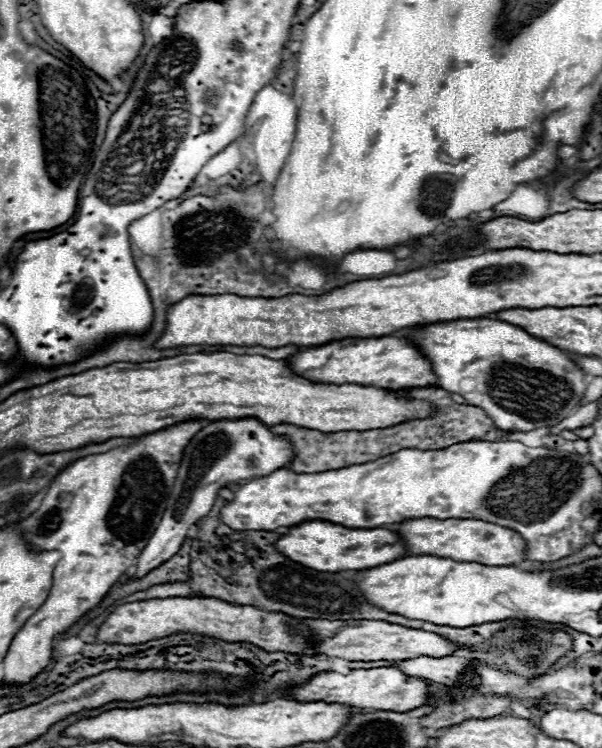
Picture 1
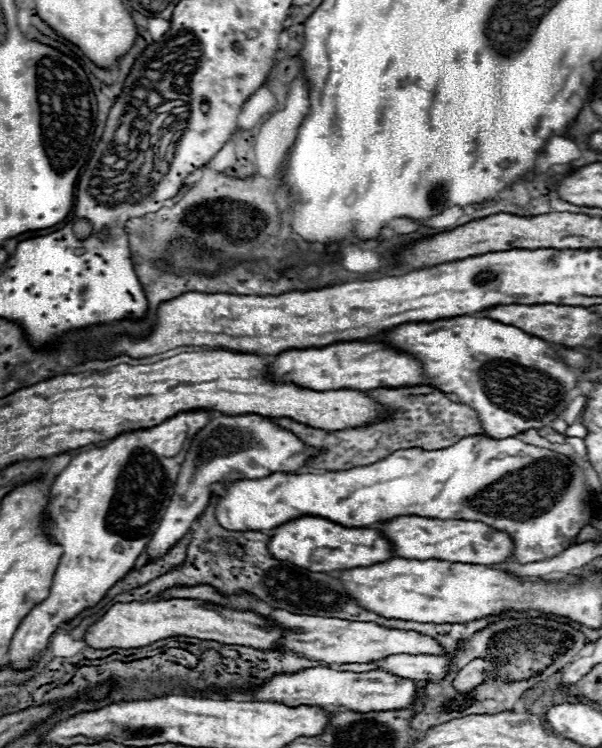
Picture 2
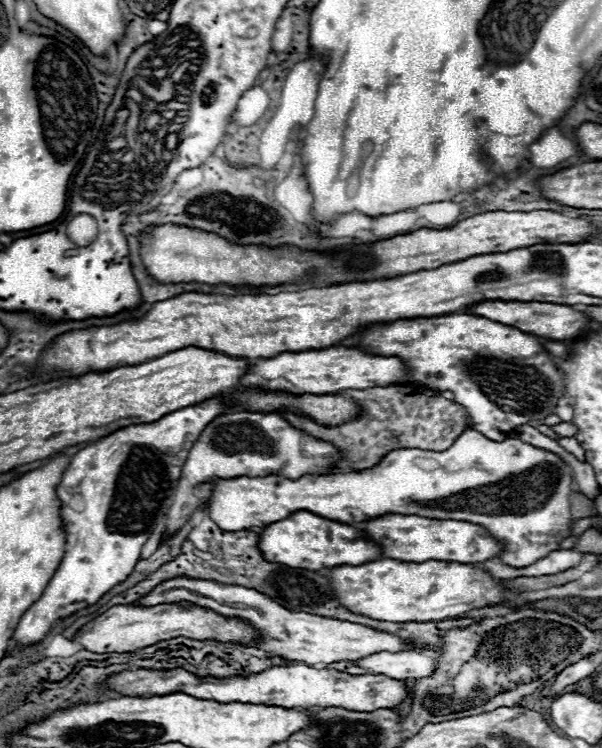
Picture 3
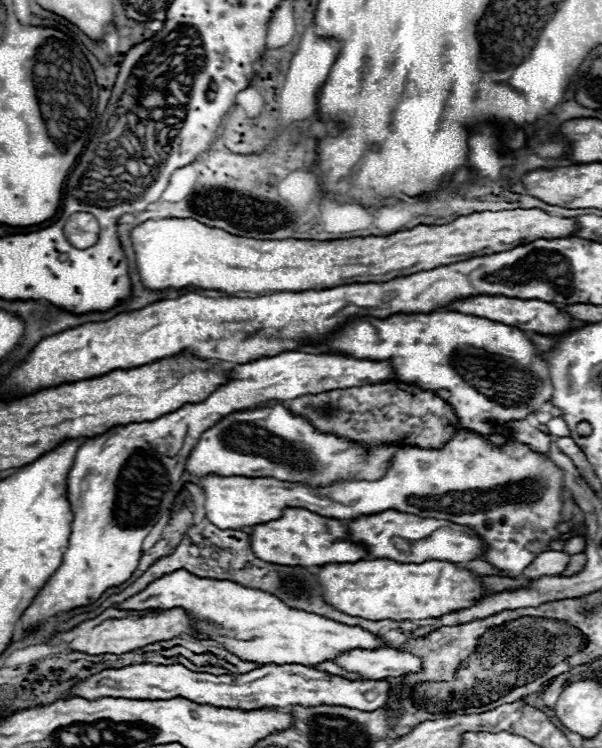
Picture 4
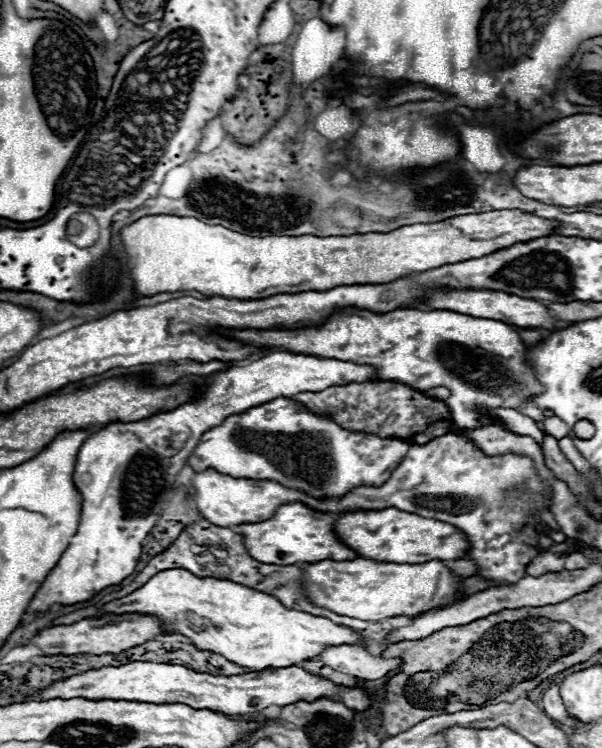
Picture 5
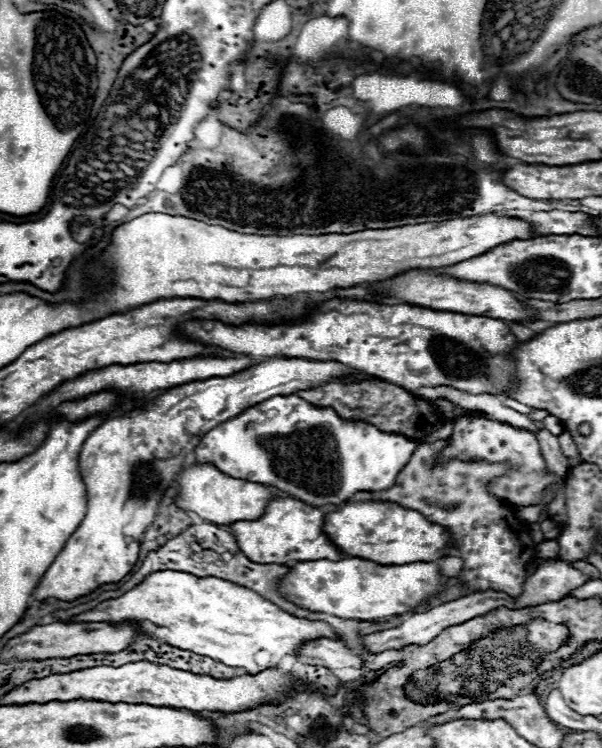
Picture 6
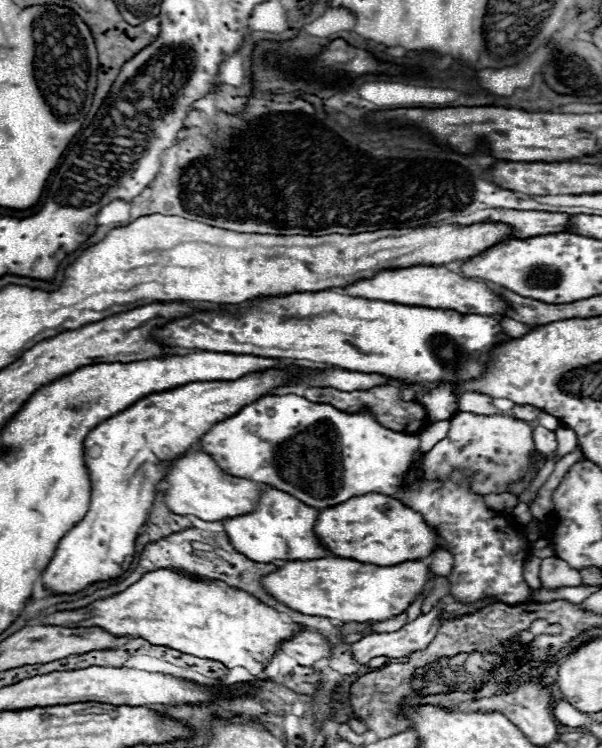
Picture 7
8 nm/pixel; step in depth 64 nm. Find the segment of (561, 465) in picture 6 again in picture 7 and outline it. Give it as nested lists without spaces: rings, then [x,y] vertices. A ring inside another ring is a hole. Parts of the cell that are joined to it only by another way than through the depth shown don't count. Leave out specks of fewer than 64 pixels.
[[[534,426],[532,438],[534,438],[536,450],[540,450],[542,454],[548,454],[548,458],[554,454],[558,444],[556,444],[556,434],[552,430],[546,430],[544,426]]]

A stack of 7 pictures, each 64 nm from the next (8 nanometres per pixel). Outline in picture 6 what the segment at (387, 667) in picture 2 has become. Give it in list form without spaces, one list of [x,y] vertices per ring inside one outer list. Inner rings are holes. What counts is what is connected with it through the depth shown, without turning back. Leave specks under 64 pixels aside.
[[[318,638],[318,640],[308,640],[300,646],[298,658],[304,664],[318,664],[318,666],[328,666],[330,670],[336,668],[362,668],[362,658],[354,656],[348,648],[344,648],[342,642],[330,640],[330,638]]]

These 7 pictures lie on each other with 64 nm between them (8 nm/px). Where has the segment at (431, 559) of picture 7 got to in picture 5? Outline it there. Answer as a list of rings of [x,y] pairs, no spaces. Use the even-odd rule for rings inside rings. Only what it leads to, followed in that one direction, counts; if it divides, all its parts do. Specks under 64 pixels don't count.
[[[464,558],[454,560],[454,562],[446,562],[446,566],[448,566],[454,574],[458,574],[458,576],[470,576],[470,574],[476,570],[474,562],[472,562],[472,560],[464,560]]]

